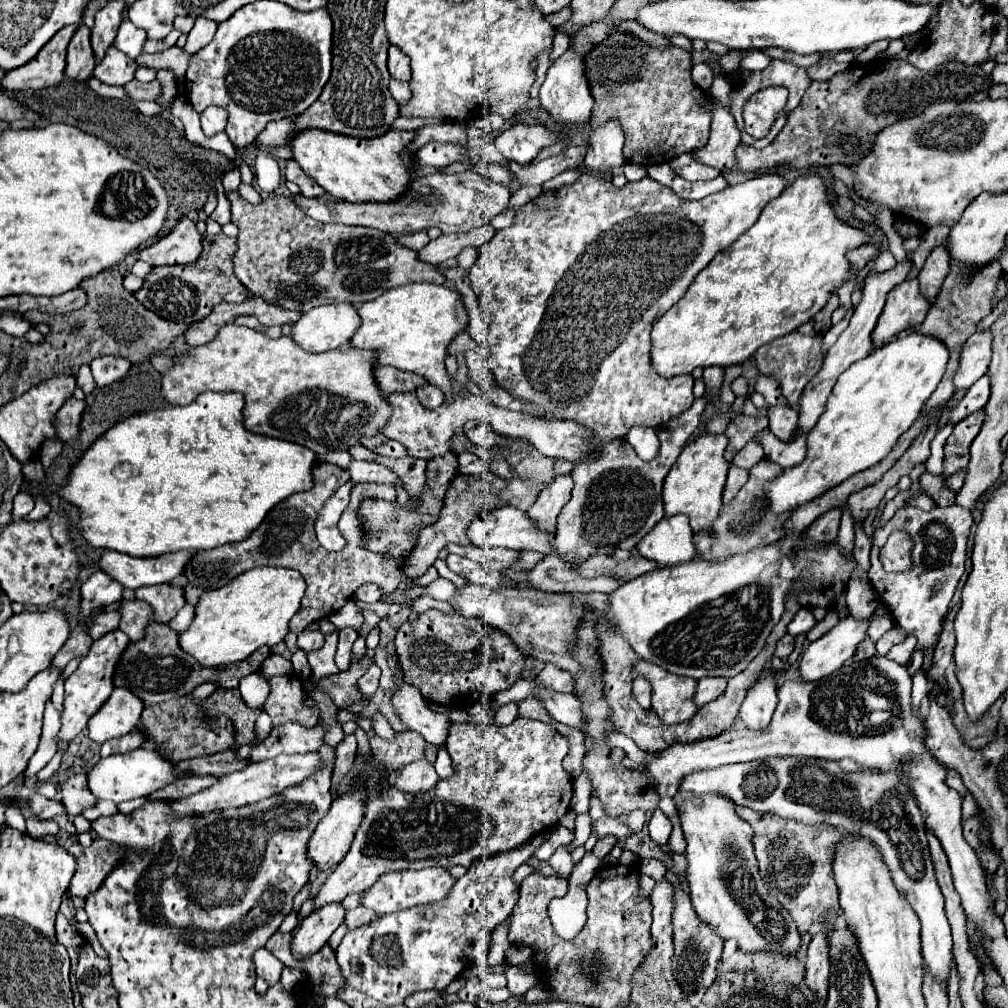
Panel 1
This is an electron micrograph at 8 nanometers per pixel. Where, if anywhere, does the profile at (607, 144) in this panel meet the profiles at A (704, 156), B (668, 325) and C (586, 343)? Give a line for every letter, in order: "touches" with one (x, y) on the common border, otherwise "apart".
A: apart
B: apart
C: touches (595, 173)

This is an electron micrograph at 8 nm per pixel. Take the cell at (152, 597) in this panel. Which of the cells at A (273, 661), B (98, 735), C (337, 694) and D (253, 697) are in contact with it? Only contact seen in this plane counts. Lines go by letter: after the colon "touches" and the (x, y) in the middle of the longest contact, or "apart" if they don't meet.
A: apart
B: apart
C: apart
D: apart

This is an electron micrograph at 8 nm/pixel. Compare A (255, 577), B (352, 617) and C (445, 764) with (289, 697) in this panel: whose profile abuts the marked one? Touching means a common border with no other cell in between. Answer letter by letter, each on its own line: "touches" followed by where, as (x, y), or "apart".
A: apart
B: apart
C: apart

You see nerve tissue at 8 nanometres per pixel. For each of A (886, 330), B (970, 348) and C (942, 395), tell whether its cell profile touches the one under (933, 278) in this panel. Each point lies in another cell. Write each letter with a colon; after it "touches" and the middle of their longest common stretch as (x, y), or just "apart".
A: touches (922, 293)
B: apart
C: touches (942, 282)

